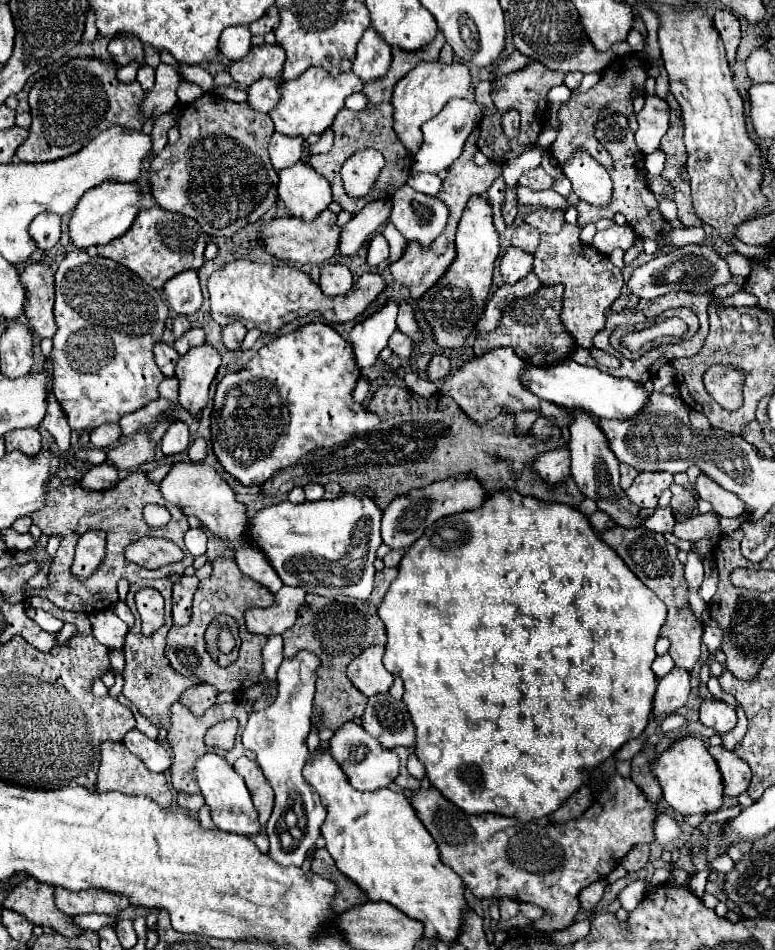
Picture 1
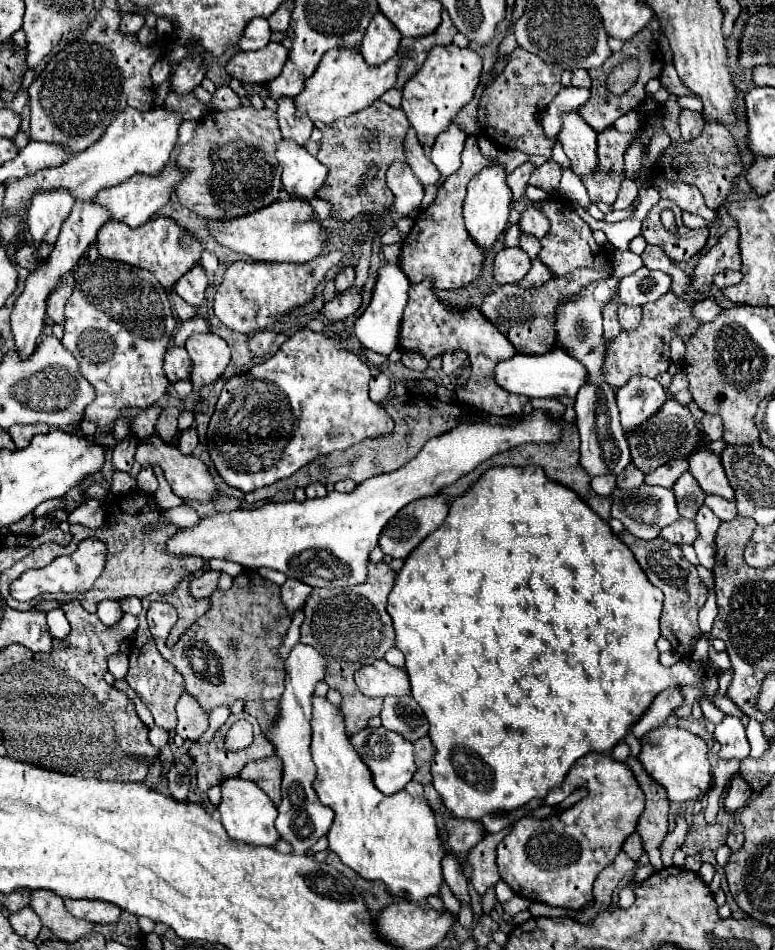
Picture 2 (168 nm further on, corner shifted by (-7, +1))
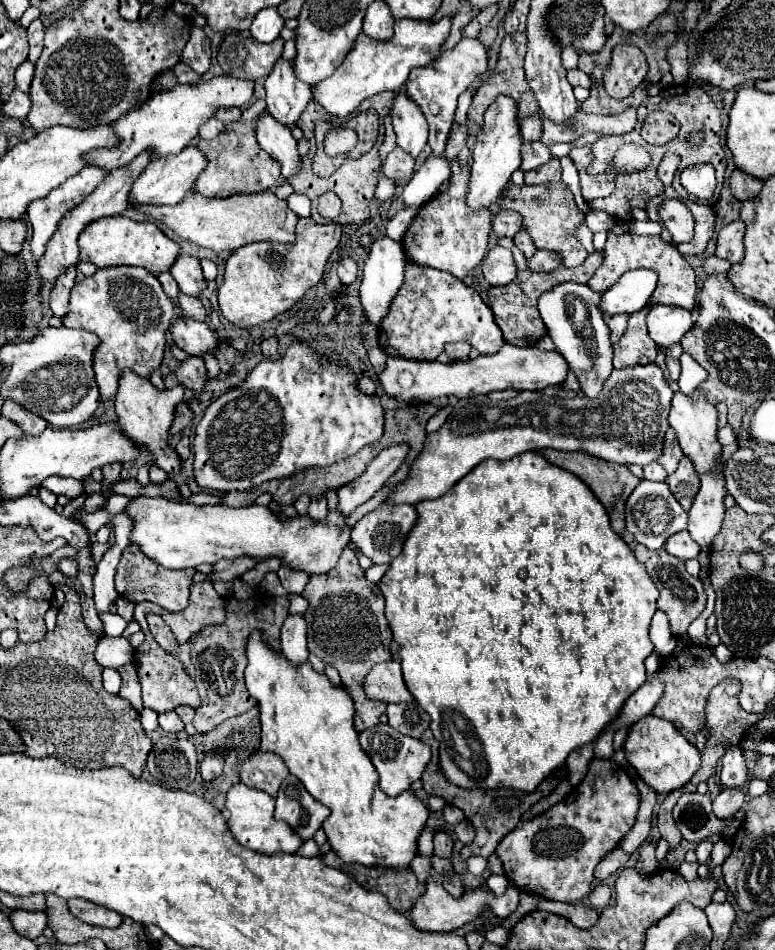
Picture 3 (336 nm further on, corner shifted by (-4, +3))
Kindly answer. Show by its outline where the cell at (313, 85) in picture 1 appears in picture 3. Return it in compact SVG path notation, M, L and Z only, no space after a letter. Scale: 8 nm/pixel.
M442 18L438 24L400 20L394 26L394 38L388 42L376 42L370 40L366 34L360 34L348 56L344 56L342 64L336 68L336 72L312 88L314 100L330 116L344 118L350 116L368 96L386 90L400 92L412 68L428 66L440 54L440 44L448 38L448 32L450 32L450 18Z

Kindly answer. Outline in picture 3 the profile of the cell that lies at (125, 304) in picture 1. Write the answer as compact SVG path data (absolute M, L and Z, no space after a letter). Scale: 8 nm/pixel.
M108 266L108 268L98 268L96 274L86 276L72 288L68 314L62 318L62 326L82 328L94 332L100 338L100 346L94 352L94 374L96 374L96 384L100 388L100 396L106 402L106 400L114 400L118 380L126 368L146 378L150 378L150 374L160 368L166 348L166 332L172 326L172 318L174 318L172 300L164 294L156 276L152 276L150 272L138 266Z

